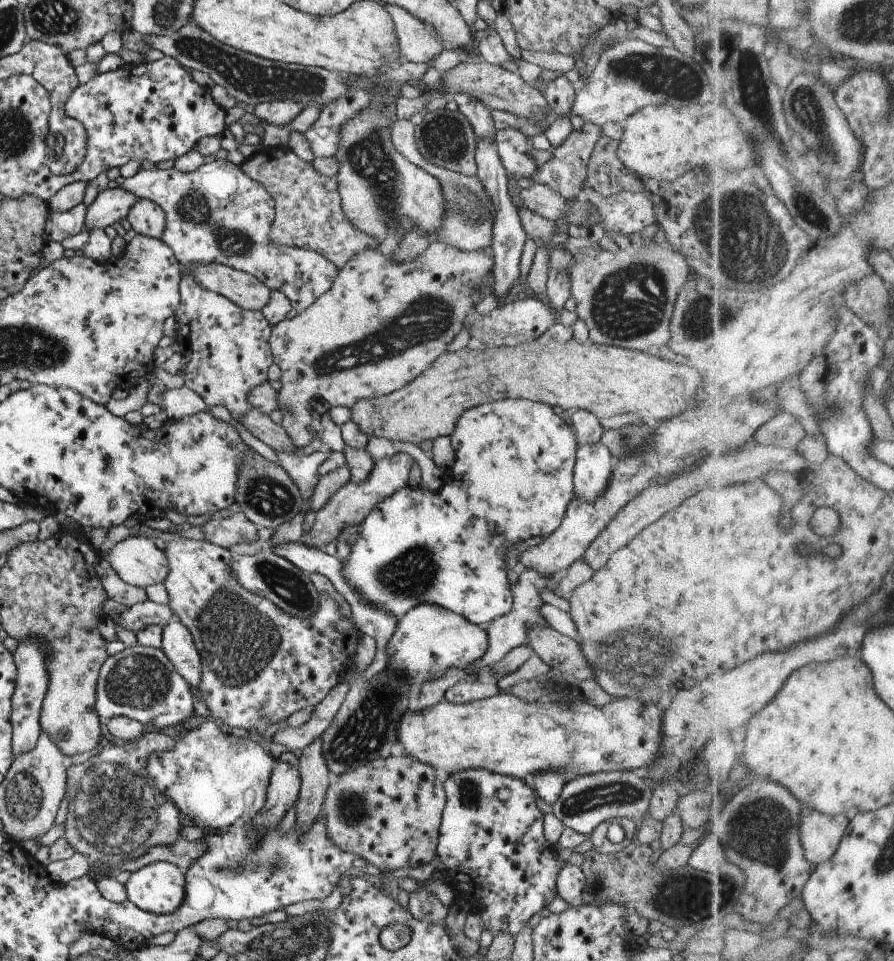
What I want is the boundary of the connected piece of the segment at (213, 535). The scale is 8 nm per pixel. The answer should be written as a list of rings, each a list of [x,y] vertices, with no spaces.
[[[240,512],[214,515],[201,527],[207,542],[224,549],[234,544],[252,544],[260,537],[260,528]]]

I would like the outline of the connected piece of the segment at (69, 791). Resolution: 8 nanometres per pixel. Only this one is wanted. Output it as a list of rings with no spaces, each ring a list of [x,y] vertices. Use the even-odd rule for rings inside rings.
[[[155,730],[135,741],[112,741],[98,756],[82,764],[69,763],[65,790],[68,818],[63,838],[75,852],[87,856],[90,864],[96,864],[102,856],[110,866],[116,866],[122,864],[122,857],[144,856],[152,846],[172,844],[180,837],[178,809],[158,793],[152,778],[144,771],[146,760],[156,752],[168,750],[173,742],[173,738]]]

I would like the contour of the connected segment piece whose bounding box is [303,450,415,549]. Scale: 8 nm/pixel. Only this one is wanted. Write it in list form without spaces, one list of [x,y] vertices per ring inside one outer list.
[[[393,451],[387,458],[382,458],[373,464],[372,472],[369,478],[360,484],[354,484],[350,481],[341,487],[335,486],[335,494],[326,502],[324,508],[320,508],[316,512],[316,522],[312,524],[310,532],[304,535],[303,542],[311,547],[324,549],[326,544],[336,540],[340,530],[344,530],[348,524],[361,524],[368,514],[372,514],[372,510],[376,510],[376,506],[392,496],[394,493],[402,490],[404,486],[408,486],[410,469],[414,464],[414,458],[403,451]]]

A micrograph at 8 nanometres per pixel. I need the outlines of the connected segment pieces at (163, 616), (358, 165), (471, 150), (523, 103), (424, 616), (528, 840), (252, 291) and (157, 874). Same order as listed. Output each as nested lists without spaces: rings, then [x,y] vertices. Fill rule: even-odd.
[[[148,600],[130,606],[122,614],[116,616],[116,619],[120,626],[136,633],[146,626],[160,626],[164,629],[164,626],[170,622],[172,615],[173,613],[168,605],[155,604]]]
[[[384,81],[373,82],[367,91],[370,104],[342,126],[340,144],[334,154],[336,162],[340,164],[336,182],[342,210],[350,218],[352,226],[380,243],[400,244],[404,234],[416,226],[428,232],[433,239],[444,224],[446,208],[442,188],[434,176],[408,162],[392,144],[390,126],[393,121],[384,114],[384,108],[389,105],[384,100],[382,102],[388,91],[390,88]]]
[[[444,108],[426,112],[422,123],[415,126],[414,138],[418,151],[428,162],[465,176],[477,175],[476,136],[469,121],[458,111],[451,112]]]
[[[470,59],[458,64],[450,70],[446,70],[440,80],[445,95],[454,95],[454,92],[468,92],[474,98],[480,98],[480,102],[484,102],[491,110],[504,110],[512,112],[516,116],[522,116],[522,118],[532,118],[532,120],[548,114],[549,105],[546,98],[533,83],[526,82],[518,73],[514,74],[514,72],[489,64],[483,59],[478,60],[478,62]]]
[[[426,602],[408,610],[404,617],[398,619],[396,632],[388,642],[388,656],[390,666],[410,680],[409,711],[417,711],[424,682],[440,678],[450,668],[471,666],[484,654],[486,648],[488,636],[484,627],[472,624],[452,610]]]
[[[468,768],[450,774],[443,788],[446,805],[442,814],[436,852],[446,868],[445,877],[458,892],[466,894],[466,898],[470,896],[470,904],[466,904],[468,914],[480,912],[479,920],[483,928],[492,932],[494,937],[499,933],[507,933],[510,937],[516,938],[529,920],[557,896],[556,878],[566,864],[556,858],[556,847],[544,838],[544,817],[536,806],[534,788],[525,780],[496,774],[482,768]]]
[[[190,262],[188,265],[188,273],[190,272],[190,267],[192,268],[191,273],[197,286],[199,285],[201,288],[216,292],[219,295],[228,298],[228,300],[234,302],[234,304],[237,304],[244,310],[262,311],[262,308],[264,308],[264,306],[268,304],[268,300],[270,300],[270,294],[272,292],[271,288],[258,280],[258,278],[246,272],[235,270],[224,264],[198,264],[198,262]]]
[[[154,862],[132,872],[124,883],[127,899],[142,910],[168,915],[185,898],[184,873],[170,862]]]

